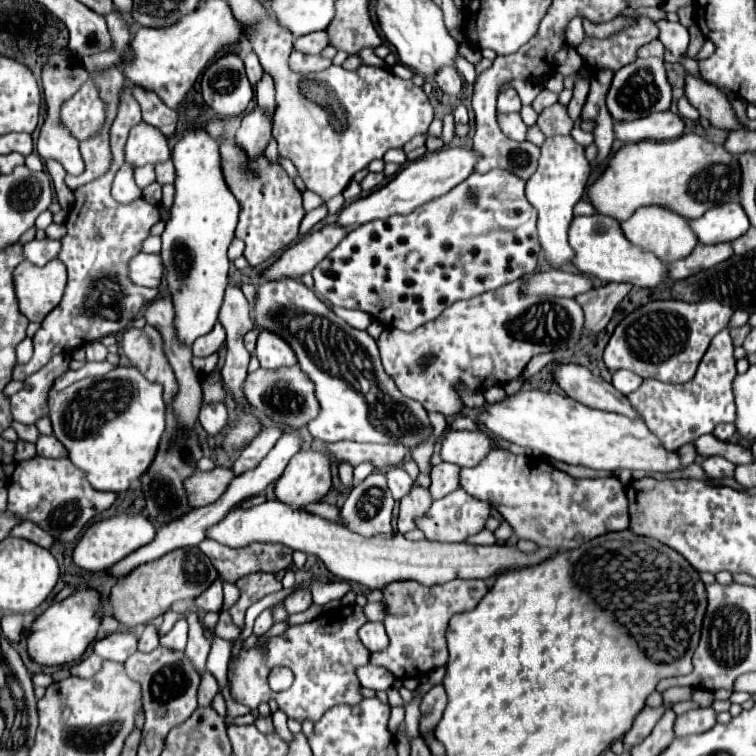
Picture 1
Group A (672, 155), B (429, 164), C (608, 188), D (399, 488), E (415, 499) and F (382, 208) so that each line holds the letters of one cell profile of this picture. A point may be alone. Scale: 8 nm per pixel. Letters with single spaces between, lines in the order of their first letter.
A C
B F
D
E

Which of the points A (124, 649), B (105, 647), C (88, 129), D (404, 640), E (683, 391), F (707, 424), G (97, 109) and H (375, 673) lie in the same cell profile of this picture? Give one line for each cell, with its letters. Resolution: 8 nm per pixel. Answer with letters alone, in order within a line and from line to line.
A B
C G
D
E F
H

